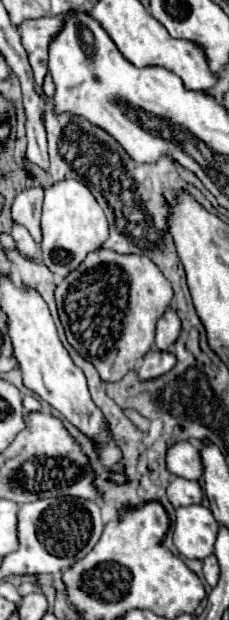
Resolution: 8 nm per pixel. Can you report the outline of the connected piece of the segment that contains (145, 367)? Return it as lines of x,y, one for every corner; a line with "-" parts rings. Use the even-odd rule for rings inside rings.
151,348
139,362
137,374
141,380
157,378
169,372
175,366
175,356
171,352
159,352
159,348

